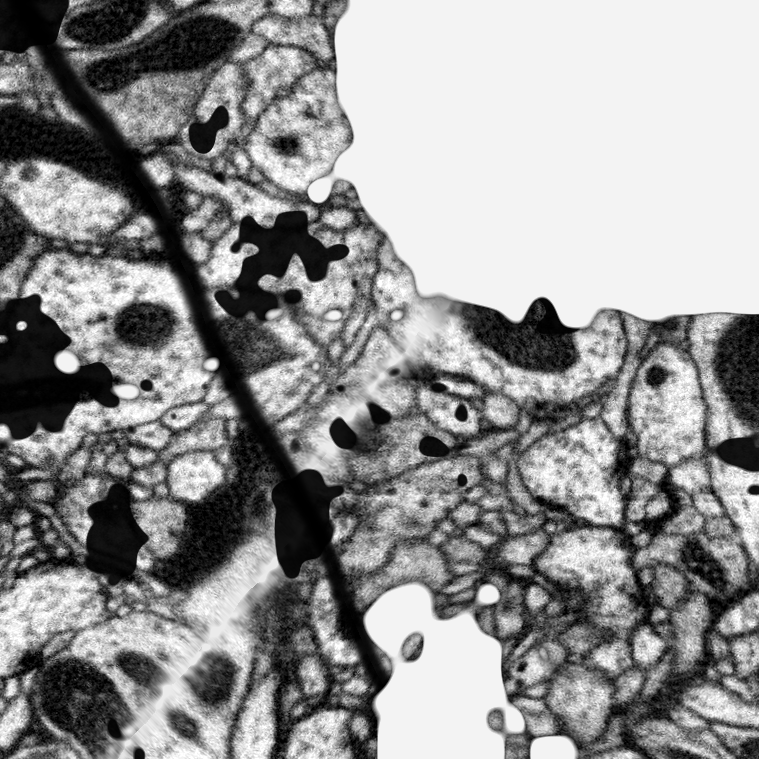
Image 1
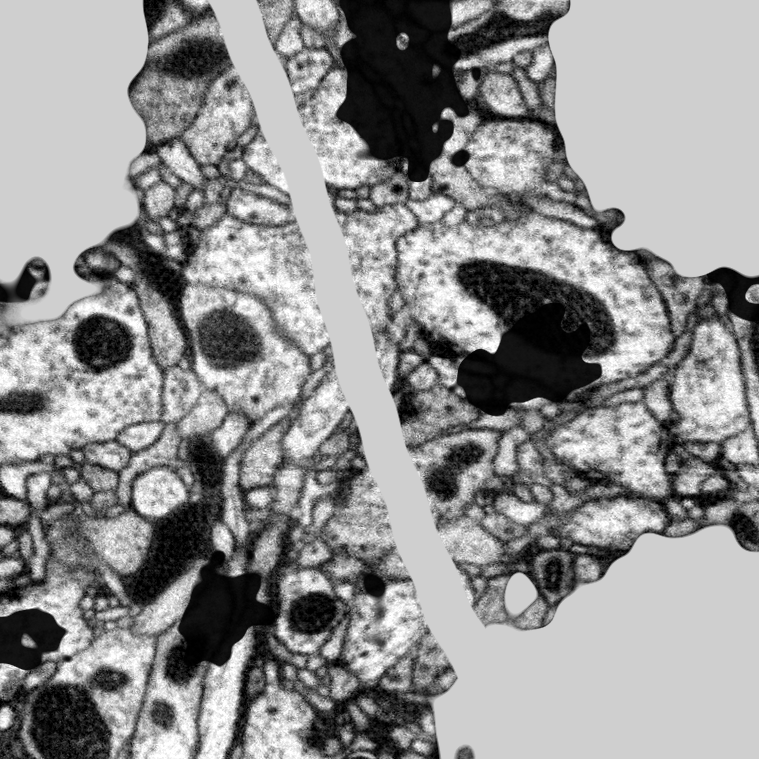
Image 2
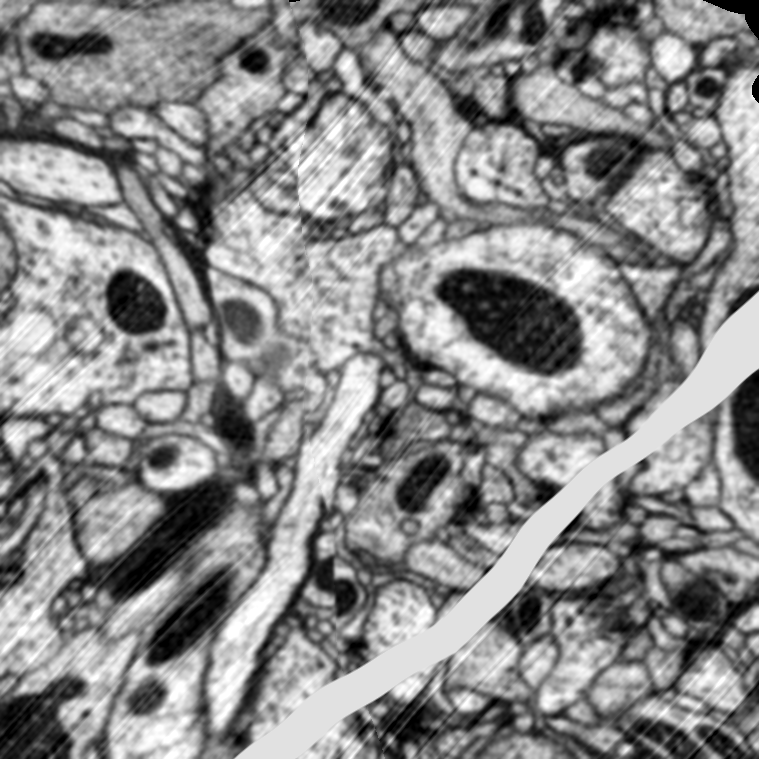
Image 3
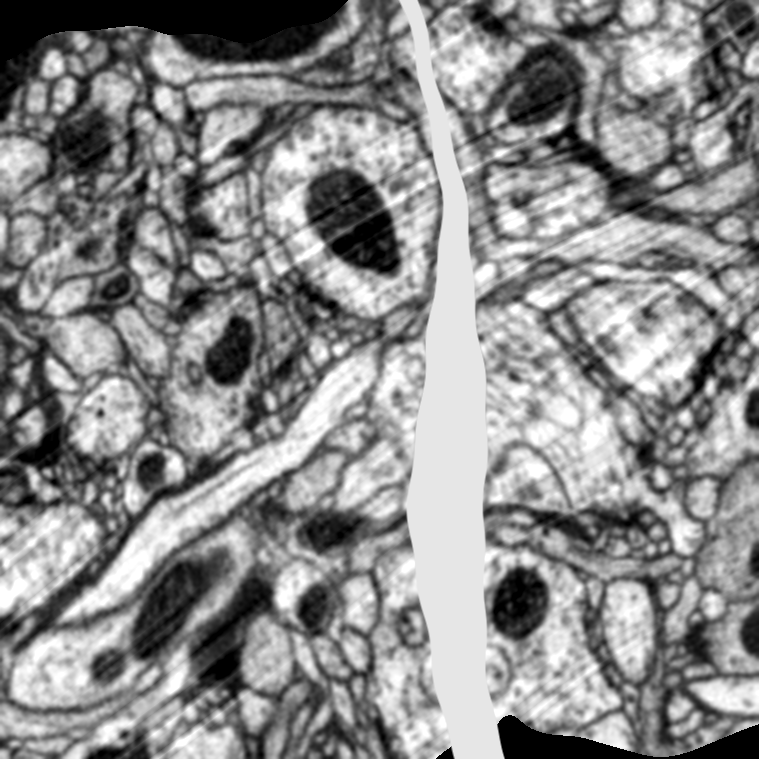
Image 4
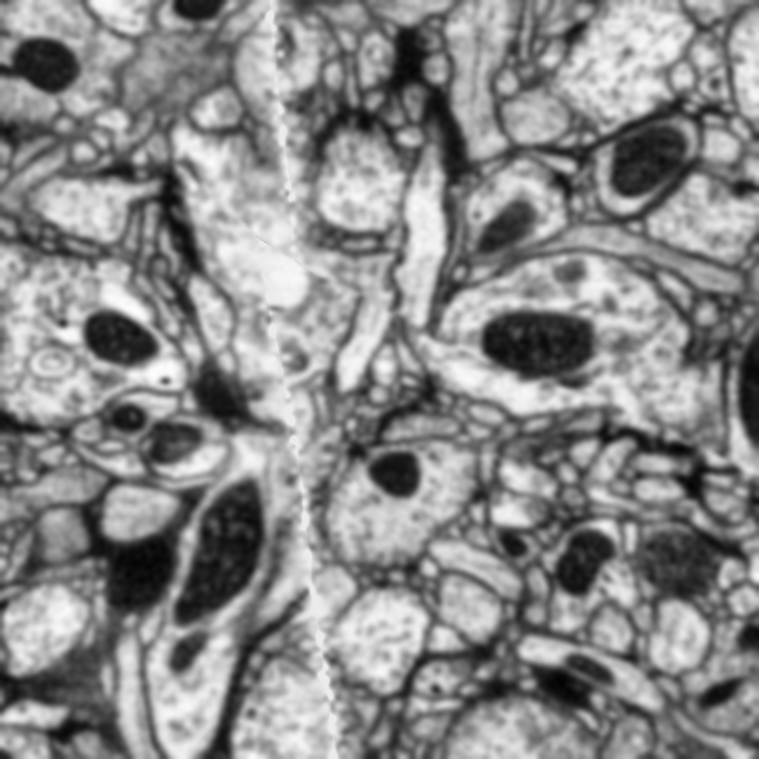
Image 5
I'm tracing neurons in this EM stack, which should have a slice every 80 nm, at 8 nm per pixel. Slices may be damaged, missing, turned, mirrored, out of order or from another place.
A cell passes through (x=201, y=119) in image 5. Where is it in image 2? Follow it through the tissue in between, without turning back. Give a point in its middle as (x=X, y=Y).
(x=173, y=153)

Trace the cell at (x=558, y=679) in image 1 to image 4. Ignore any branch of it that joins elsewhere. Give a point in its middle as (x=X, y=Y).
(x=28, y=236)

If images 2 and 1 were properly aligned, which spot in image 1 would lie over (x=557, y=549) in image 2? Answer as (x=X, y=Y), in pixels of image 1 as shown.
(x=518, y=575)

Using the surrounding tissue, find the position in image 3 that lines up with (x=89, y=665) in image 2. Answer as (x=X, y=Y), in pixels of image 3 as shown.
(x=52, y=674)

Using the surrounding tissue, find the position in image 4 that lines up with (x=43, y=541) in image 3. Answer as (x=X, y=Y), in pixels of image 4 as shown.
(x=277, y=723)

